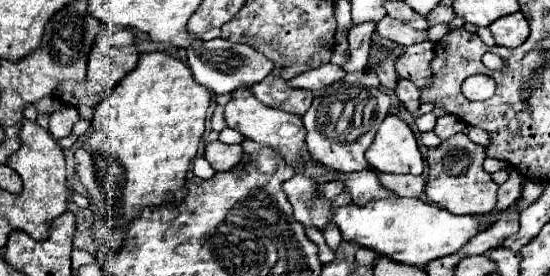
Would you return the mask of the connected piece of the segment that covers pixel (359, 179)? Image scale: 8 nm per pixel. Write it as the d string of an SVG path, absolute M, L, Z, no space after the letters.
M374 170L352 172L352 174L336 174L336 176L340 176L340 182L344 184L344 188L350 190L354 204L366 204L366 202L372 202L372 200L384 200L388 196L394 196L392 192L382 188Z

